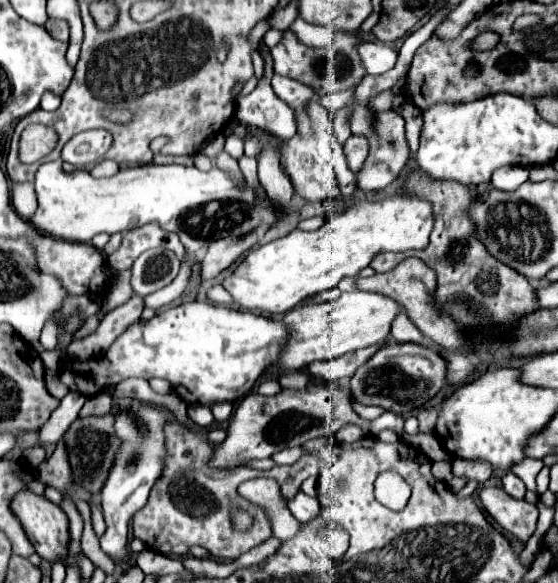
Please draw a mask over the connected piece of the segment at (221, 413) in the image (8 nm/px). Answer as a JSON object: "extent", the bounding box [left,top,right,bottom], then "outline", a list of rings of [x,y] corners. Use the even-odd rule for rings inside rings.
{"extent":[211,403,233,423],"outline":[[[217,403],[217,405],[211,405],[211,411],[215,415],[215,421],[225,423],[225,421],[229,421],[229,417],[233,413],[233,405],[231,403]]]}

